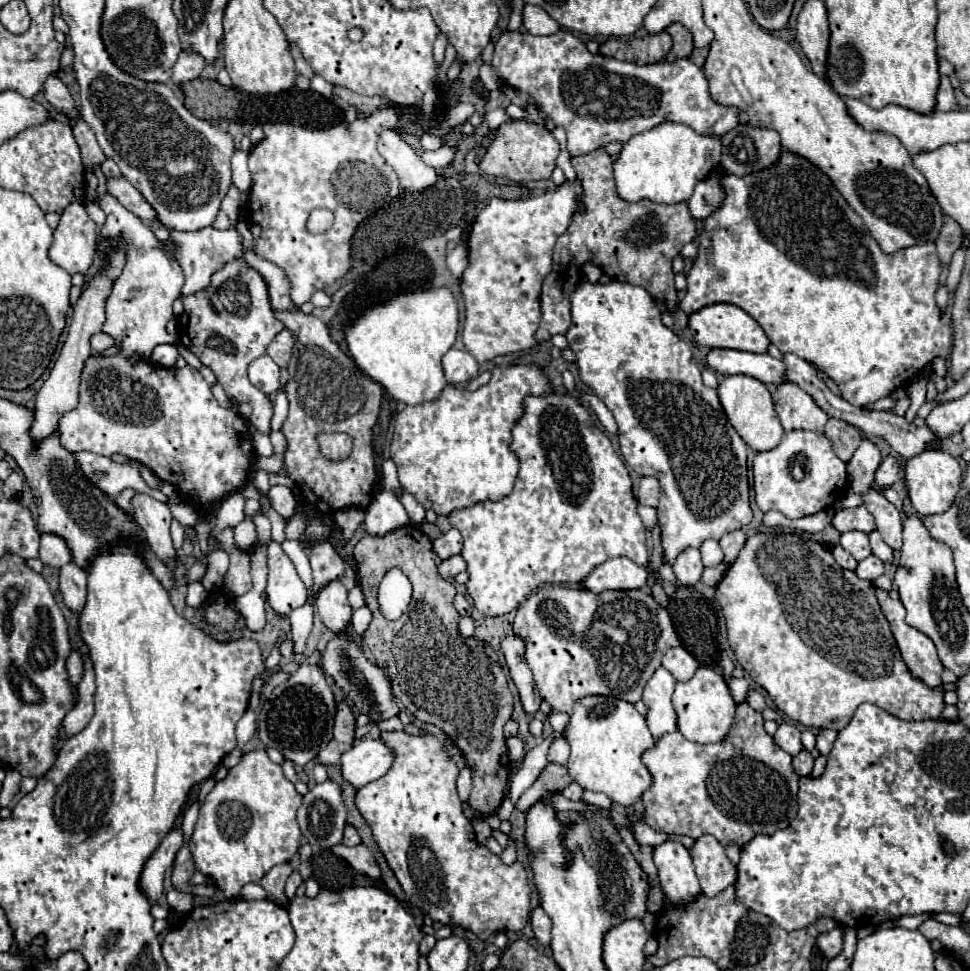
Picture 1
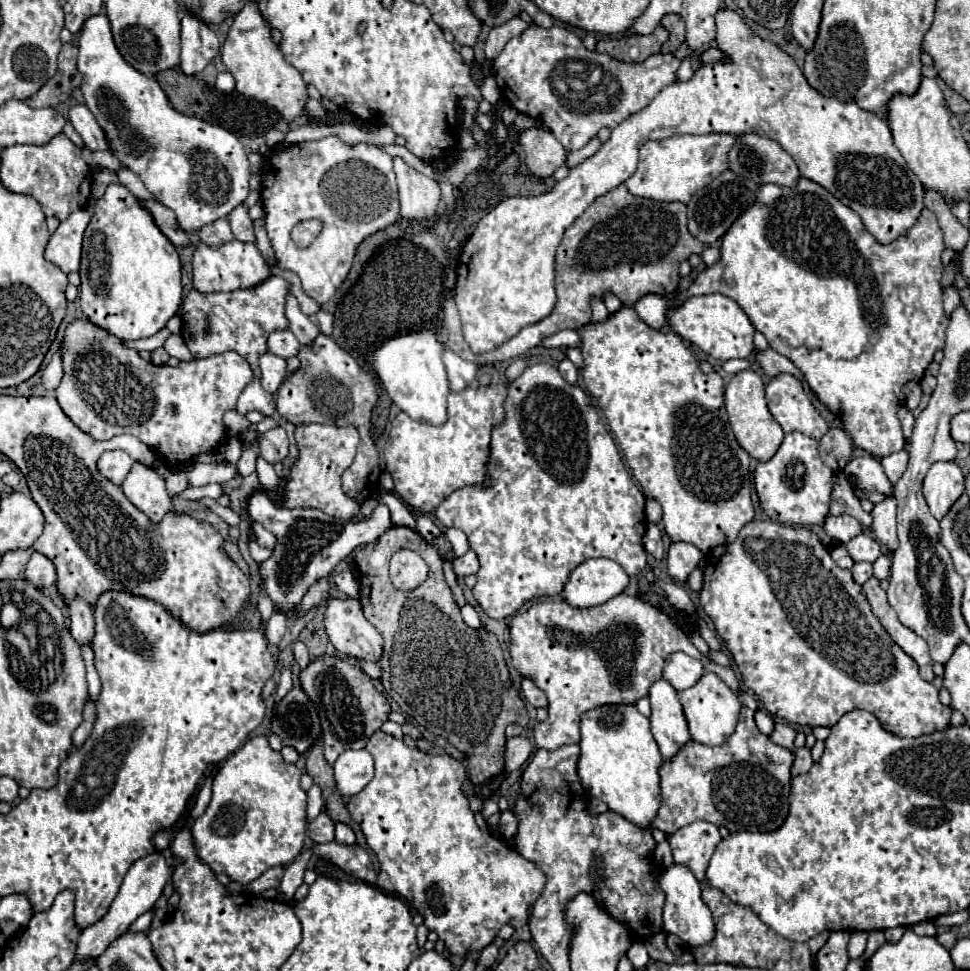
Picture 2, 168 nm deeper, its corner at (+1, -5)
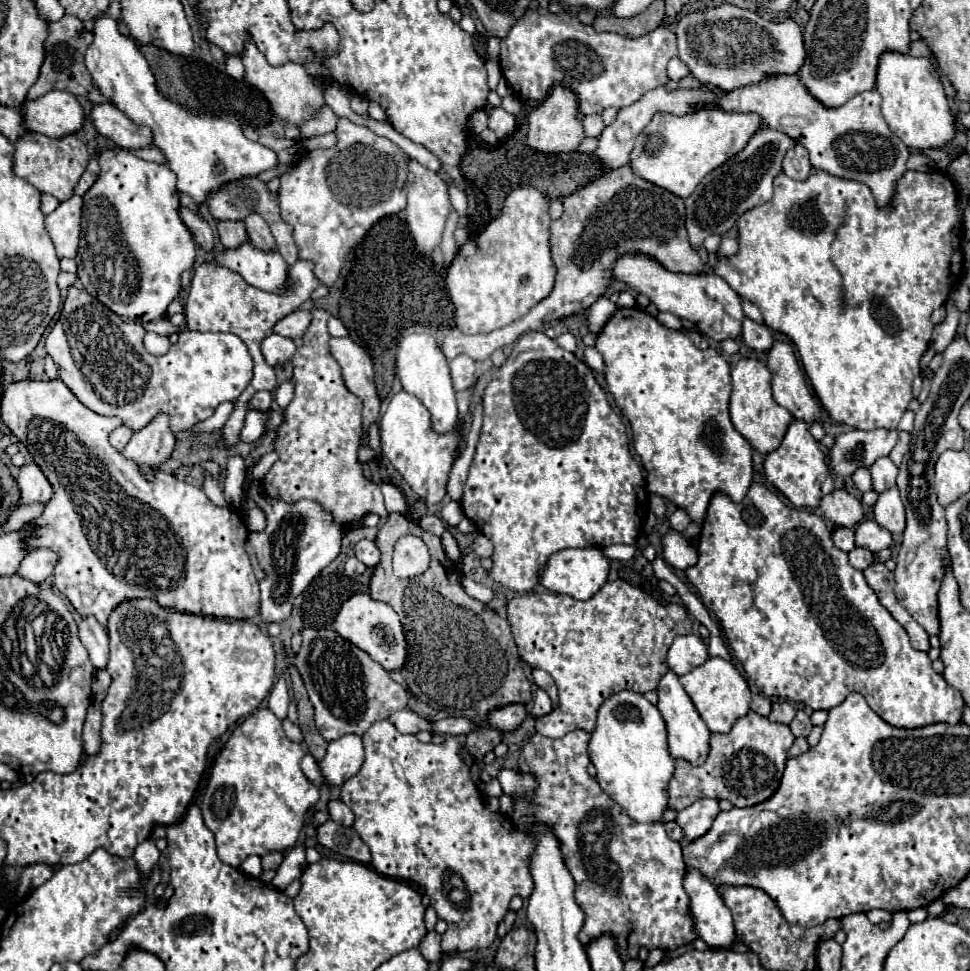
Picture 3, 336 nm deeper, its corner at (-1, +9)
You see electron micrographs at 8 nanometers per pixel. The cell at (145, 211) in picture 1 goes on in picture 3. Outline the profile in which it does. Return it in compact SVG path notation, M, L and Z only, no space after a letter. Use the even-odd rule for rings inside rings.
M186 207L180 209L180 217L182 217L182 221L190 227L196 243L198 243L202 249L212 251L212 249L214 249L214 231L212 231L212 227L210 227L208 223L204 223L198 215L194 215L194 213L192 213L190 209L186 209Z

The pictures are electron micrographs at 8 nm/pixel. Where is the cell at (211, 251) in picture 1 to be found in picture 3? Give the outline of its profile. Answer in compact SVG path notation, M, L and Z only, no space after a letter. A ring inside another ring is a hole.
M246 241L238 249L226 249L220 253L216 261L240 273L246 283L262 291L284 295L288 289L290 265L280 257L280 253L264 253Z

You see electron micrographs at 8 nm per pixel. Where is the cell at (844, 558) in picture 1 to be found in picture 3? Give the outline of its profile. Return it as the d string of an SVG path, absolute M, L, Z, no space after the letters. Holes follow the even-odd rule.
M838 527L834 533L832 533L832 539L834 539L834 545L842 551L852 551L856 545L854 545L854 529L848 529L848 527Z

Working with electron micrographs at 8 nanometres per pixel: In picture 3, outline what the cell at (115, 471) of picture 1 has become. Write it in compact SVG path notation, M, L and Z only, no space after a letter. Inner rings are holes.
M120 425L120 427L116 427L112 433L110 433L110 443L116 447L116 449L124 449L126 447L126 443L130 441L130 437L132 437L132 429L130 427L126 427L126 425Z

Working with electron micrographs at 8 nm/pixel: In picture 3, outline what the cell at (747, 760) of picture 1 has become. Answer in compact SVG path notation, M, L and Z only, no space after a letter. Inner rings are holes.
M748 713L740 717L730 733L714 733L710 737L710 753L704 765L692 767L688 761L676 761L676 771L668 785L668 807L682 811L698 799L728 799L736 807L756 805L772 797L780 785L782 771L786 767L788 749L794 743L794 735L788 725L772 723L768 717Z

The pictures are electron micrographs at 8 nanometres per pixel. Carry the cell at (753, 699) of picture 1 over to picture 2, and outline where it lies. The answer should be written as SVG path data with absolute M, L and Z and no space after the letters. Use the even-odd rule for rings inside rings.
M626 593L588 609L578 609L566 601L538 601L528 611L518 613L510 621L510 657L512 665L522 673L522 677L532 679L548 699L548 719L534 727L536 747L558 749L566 743L578 743L578 719L582 711L600 707L600 705L634 705L638 699L648 695L650 685L662 677L662 667L668 655L674 651L684 651L702 661L706 671L716 673L736 695L742 693L742 687L730 667L720 667L712 661L706 661L694 643L672 623L668 615L650 603L630 597Z

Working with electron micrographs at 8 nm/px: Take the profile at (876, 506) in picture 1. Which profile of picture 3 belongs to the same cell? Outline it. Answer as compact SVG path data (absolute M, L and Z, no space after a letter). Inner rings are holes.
M888 489L878 495L878 501L874 505L874 521L888 529L890 533L902 533L906 527L904 519L904 503L900 499L898 489Z

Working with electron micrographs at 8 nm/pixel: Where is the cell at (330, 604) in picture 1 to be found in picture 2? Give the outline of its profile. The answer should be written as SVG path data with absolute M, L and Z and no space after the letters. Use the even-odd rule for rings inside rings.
M328 599L324 627L330 643L344 655L378 661L382 637L362 615L358 599Z

